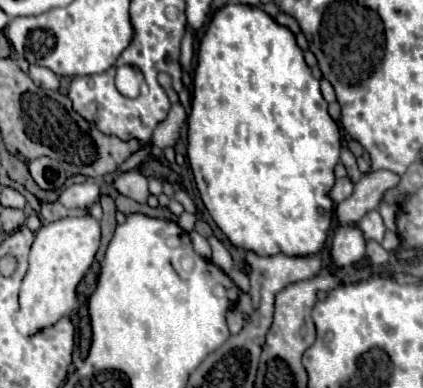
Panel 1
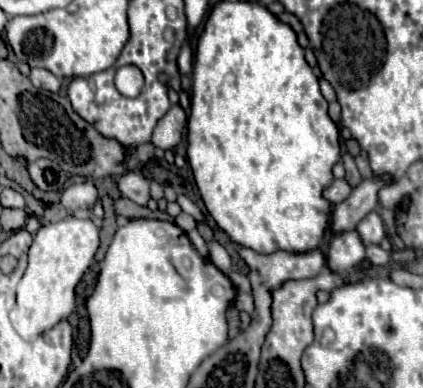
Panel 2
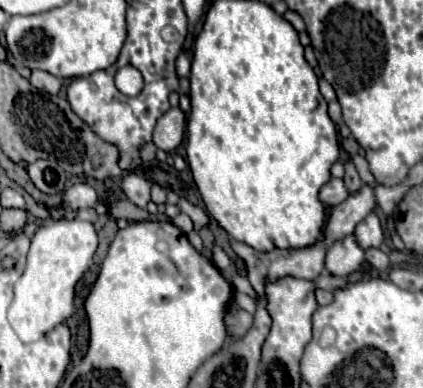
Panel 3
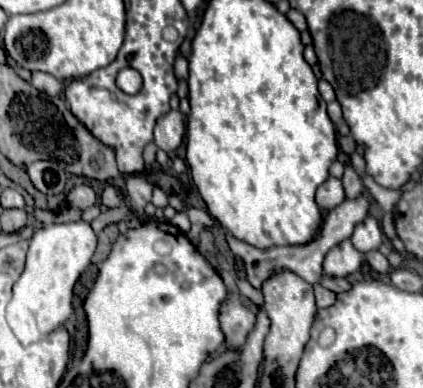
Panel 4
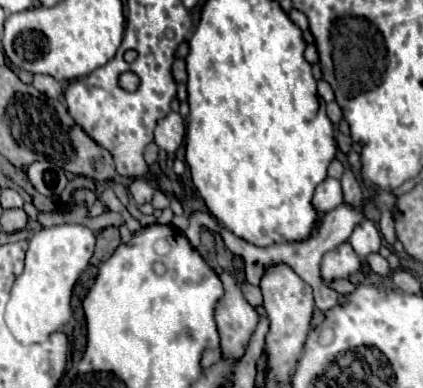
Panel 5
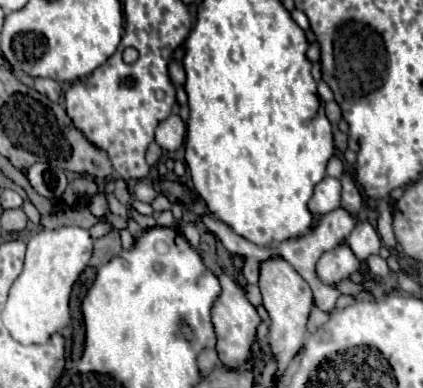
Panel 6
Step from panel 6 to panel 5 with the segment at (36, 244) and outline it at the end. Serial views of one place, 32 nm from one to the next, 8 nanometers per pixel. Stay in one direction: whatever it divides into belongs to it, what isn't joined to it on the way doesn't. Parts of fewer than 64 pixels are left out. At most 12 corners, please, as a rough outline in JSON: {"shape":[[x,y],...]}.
{"shape":[[80,224],[32,234],[4,312],[20,344],[72,318],[72,286],[96,236]]}

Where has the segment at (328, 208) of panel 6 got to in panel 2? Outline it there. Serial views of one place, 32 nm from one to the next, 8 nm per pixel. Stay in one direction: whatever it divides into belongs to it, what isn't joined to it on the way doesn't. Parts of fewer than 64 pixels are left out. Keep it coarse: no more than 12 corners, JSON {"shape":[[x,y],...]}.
{"shape":[[334,180],[324,188],[330,204],[340,204],[350,196],[352,188],[346,180]]}

